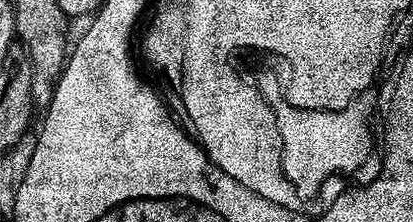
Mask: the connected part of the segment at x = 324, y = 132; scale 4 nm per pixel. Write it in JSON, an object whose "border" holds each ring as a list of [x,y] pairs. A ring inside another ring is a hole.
{"border":[[[265,71],[261,76],[256,76],[255,82],[275,113],[281,138],[283,173],[287,181],[295,185],[295,193],[299,193],[301,200],[315,198],[317,190],[332,175],[357,171],[368,161],[373,151],[373,106],[377,103],[372,90],[363,92],[359,98],[351,101],[351,105],[338,111],[312,111],[291,105],[285,96],[283,83],[271,72]]]}

